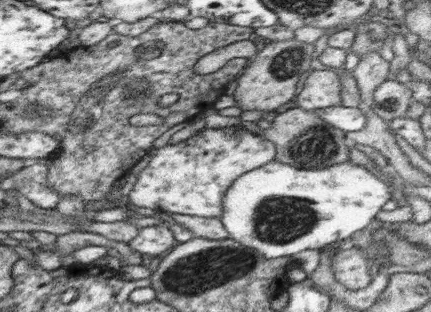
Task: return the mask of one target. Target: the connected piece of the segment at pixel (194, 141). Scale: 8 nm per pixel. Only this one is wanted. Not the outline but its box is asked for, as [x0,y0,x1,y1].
[128,124,277,218]

